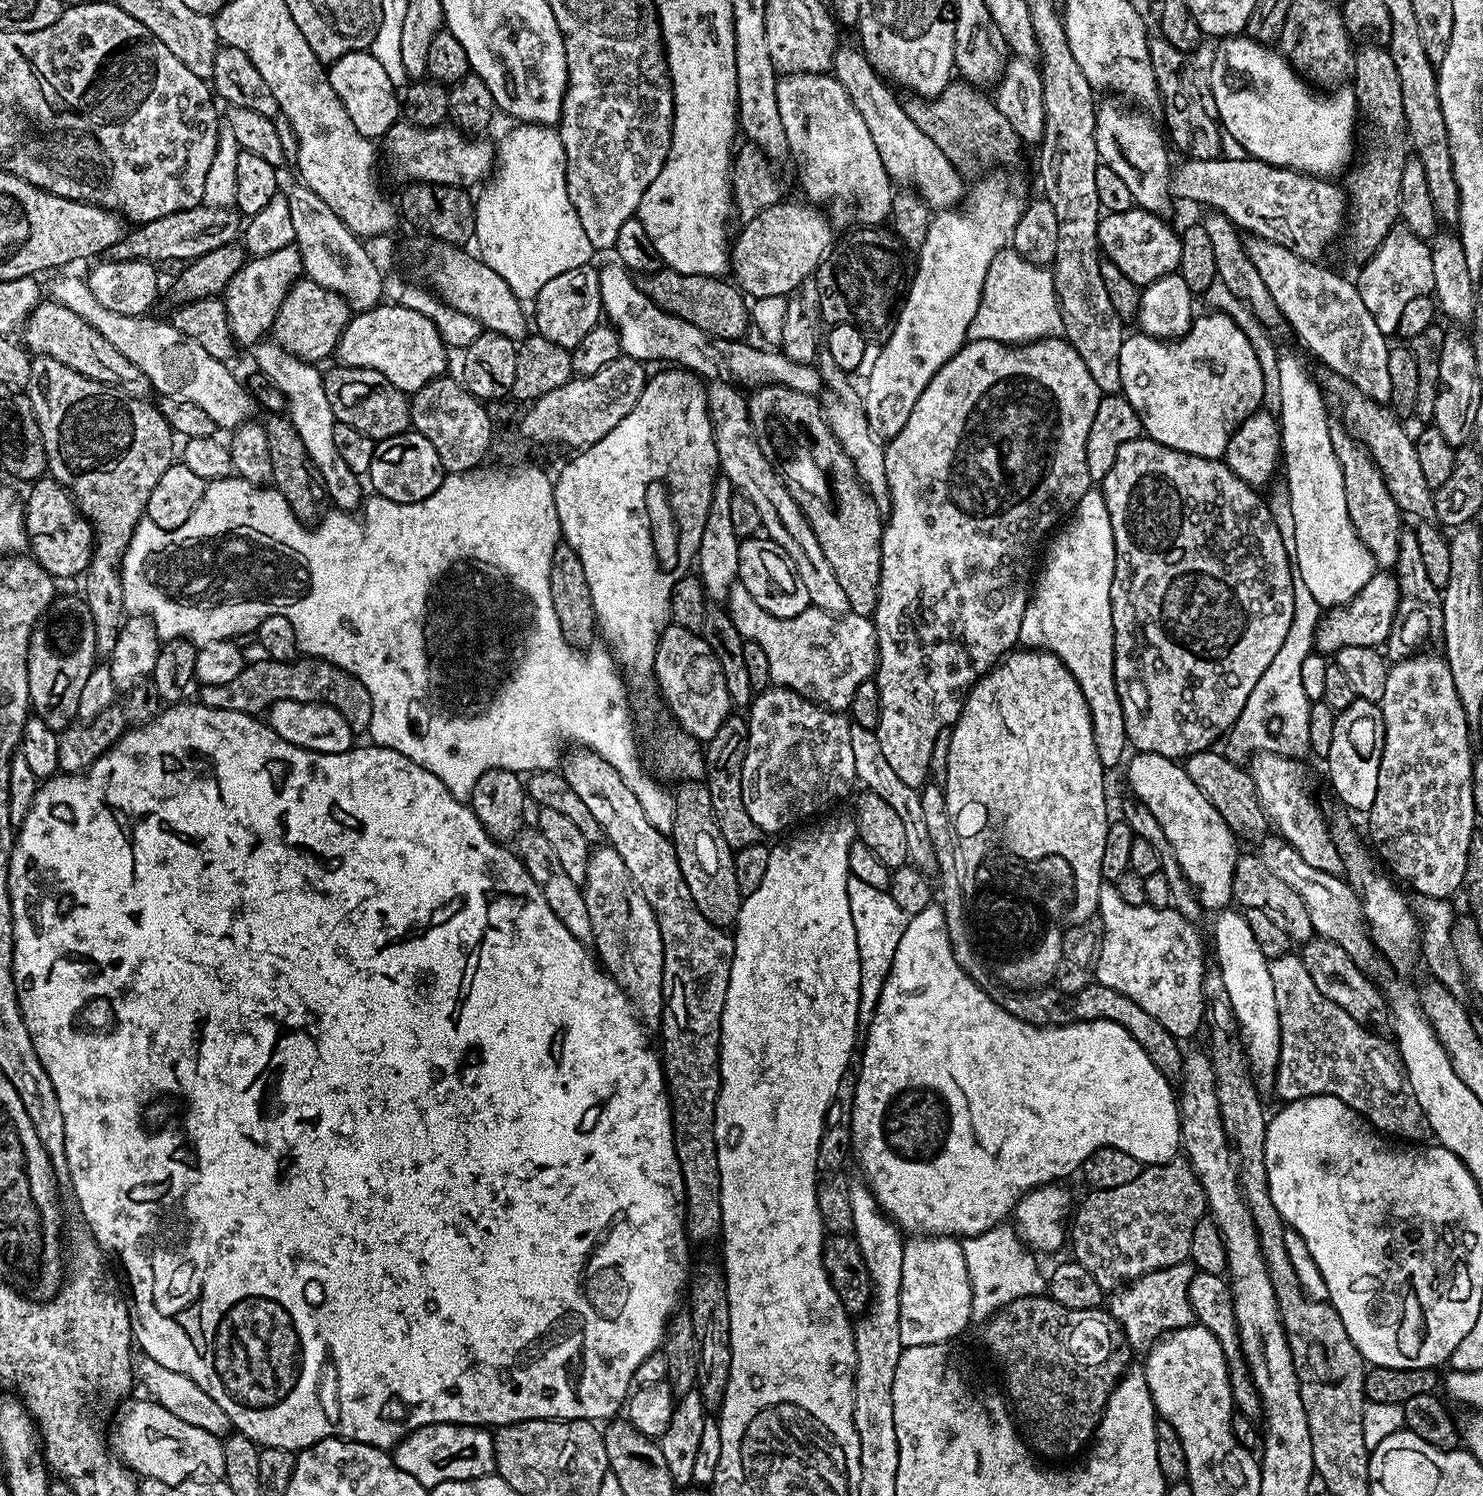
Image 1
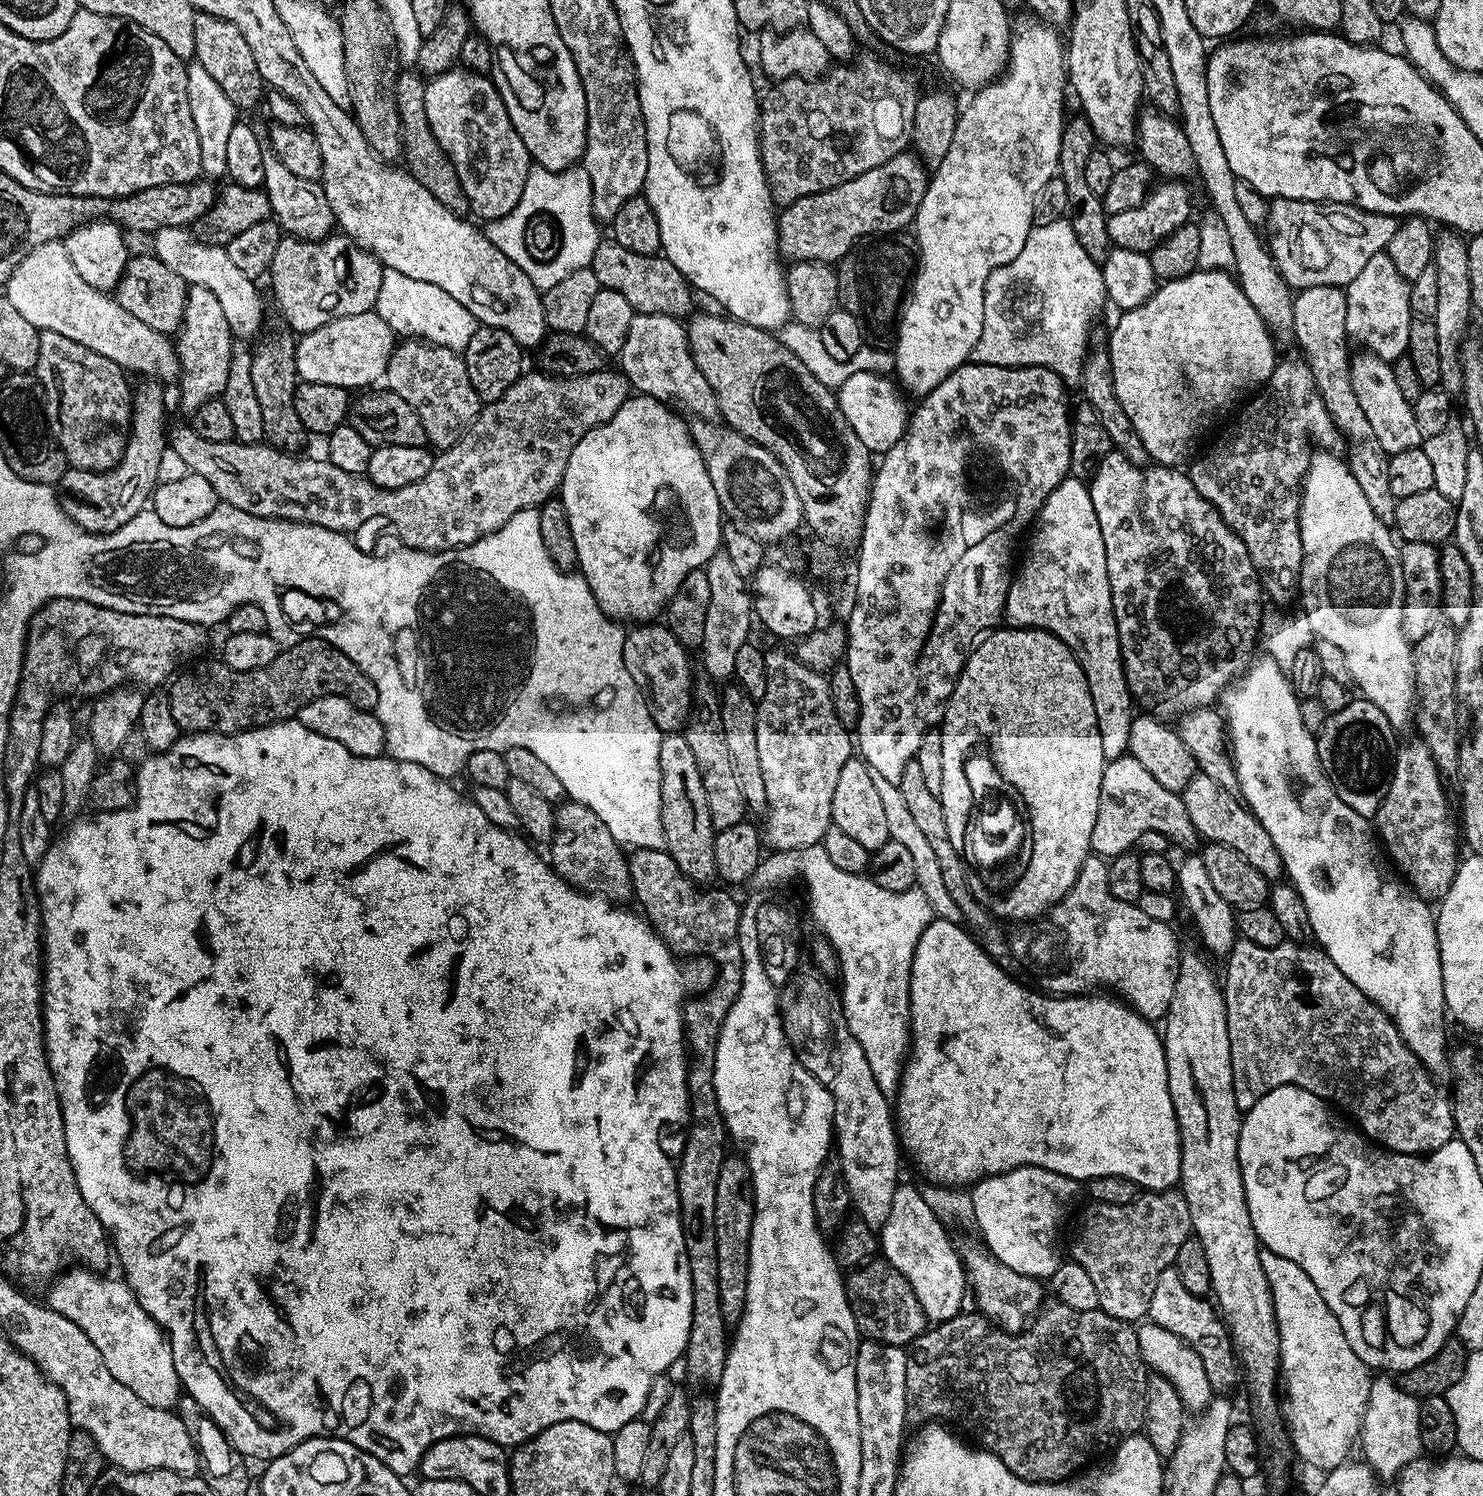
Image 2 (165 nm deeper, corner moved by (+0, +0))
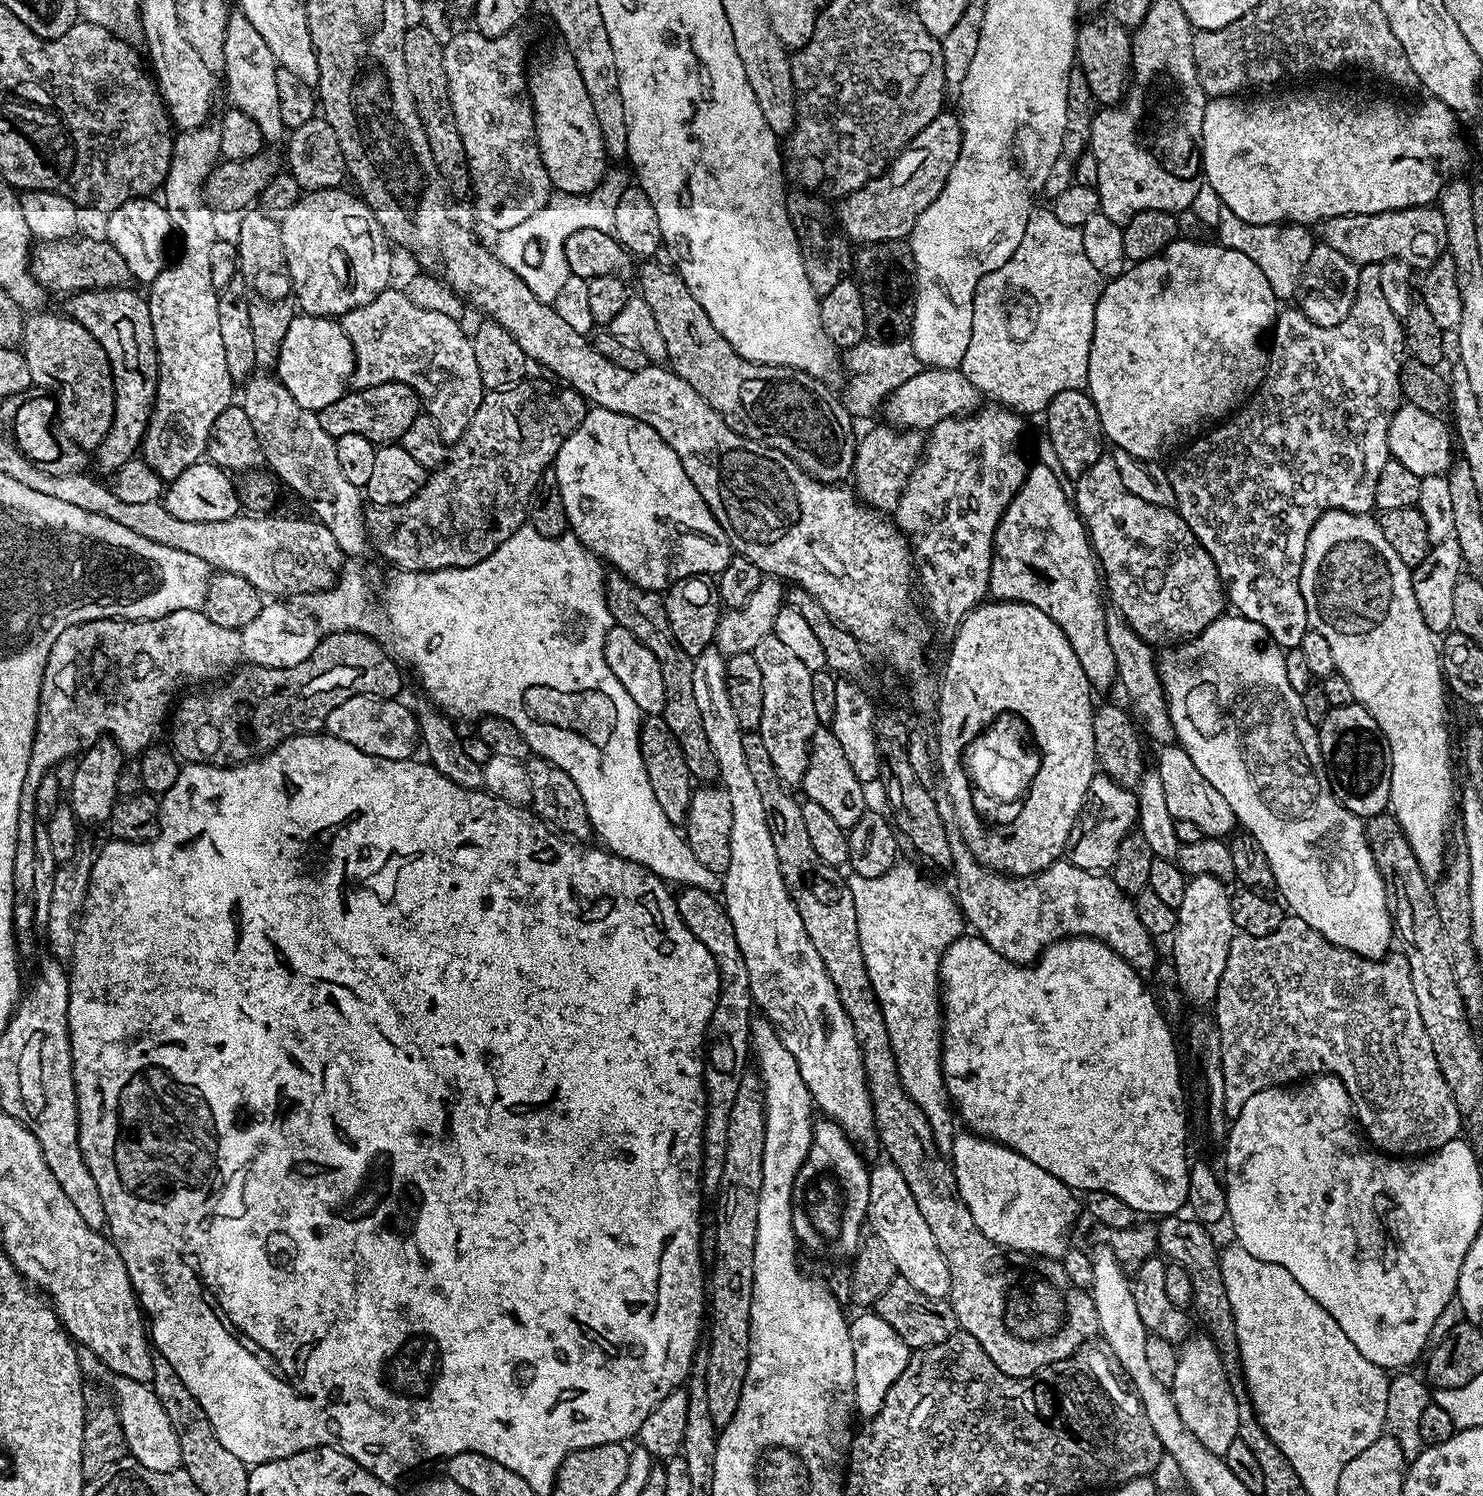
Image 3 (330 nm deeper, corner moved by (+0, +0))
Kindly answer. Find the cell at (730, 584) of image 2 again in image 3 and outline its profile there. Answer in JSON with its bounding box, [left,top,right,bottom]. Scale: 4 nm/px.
[692,646,877,1153]

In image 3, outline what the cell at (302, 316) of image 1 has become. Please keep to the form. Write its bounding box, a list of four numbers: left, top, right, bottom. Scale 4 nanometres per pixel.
[280,187,393,318]

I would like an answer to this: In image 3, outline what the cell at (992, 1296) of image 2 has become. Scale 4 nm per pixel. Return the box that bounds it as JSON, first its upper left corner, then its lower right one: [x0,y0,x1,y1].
[742,731,1100,1376]

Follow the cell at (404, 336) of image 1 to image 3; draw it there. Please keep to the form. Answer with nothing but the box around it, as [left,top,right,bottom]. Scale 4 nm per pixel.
[274,314,356,414]

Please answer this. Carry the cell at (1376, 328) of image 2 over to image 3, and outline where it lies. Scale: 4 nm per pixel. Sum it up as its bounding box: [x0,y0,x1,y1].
[1168,264,1406,650]

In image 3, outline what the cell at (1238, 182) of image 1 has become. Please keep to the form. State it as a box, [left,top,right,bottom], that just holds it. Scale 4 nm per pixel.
[1323,206,1448,270]

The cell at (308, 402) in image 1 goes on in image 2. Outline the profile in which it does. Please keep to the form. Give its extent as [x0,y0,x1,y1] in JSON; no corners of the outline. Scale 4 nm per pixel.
[155,228,264,338]

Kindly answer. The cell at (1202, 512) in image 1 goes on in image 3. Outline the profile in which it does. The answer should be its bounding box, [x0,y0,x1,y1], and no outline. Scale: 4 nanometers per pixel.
[1074,458,1225,646]

